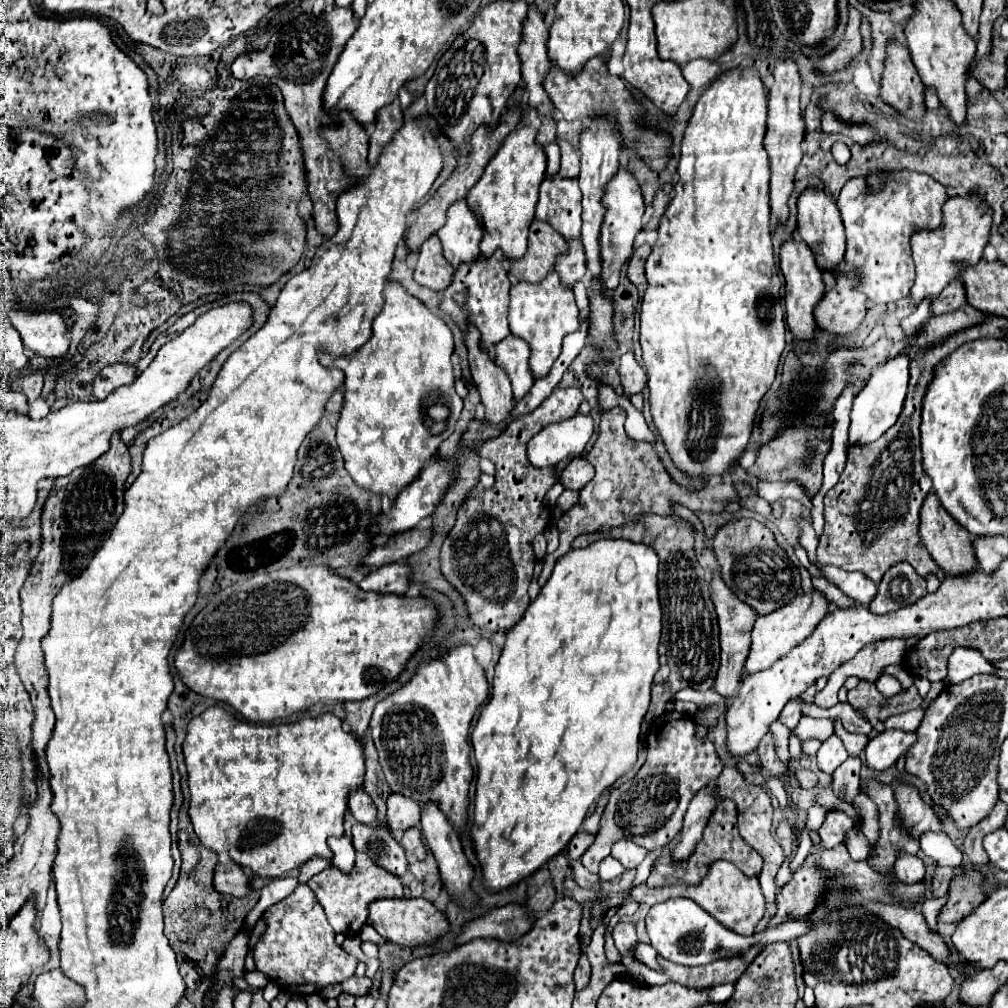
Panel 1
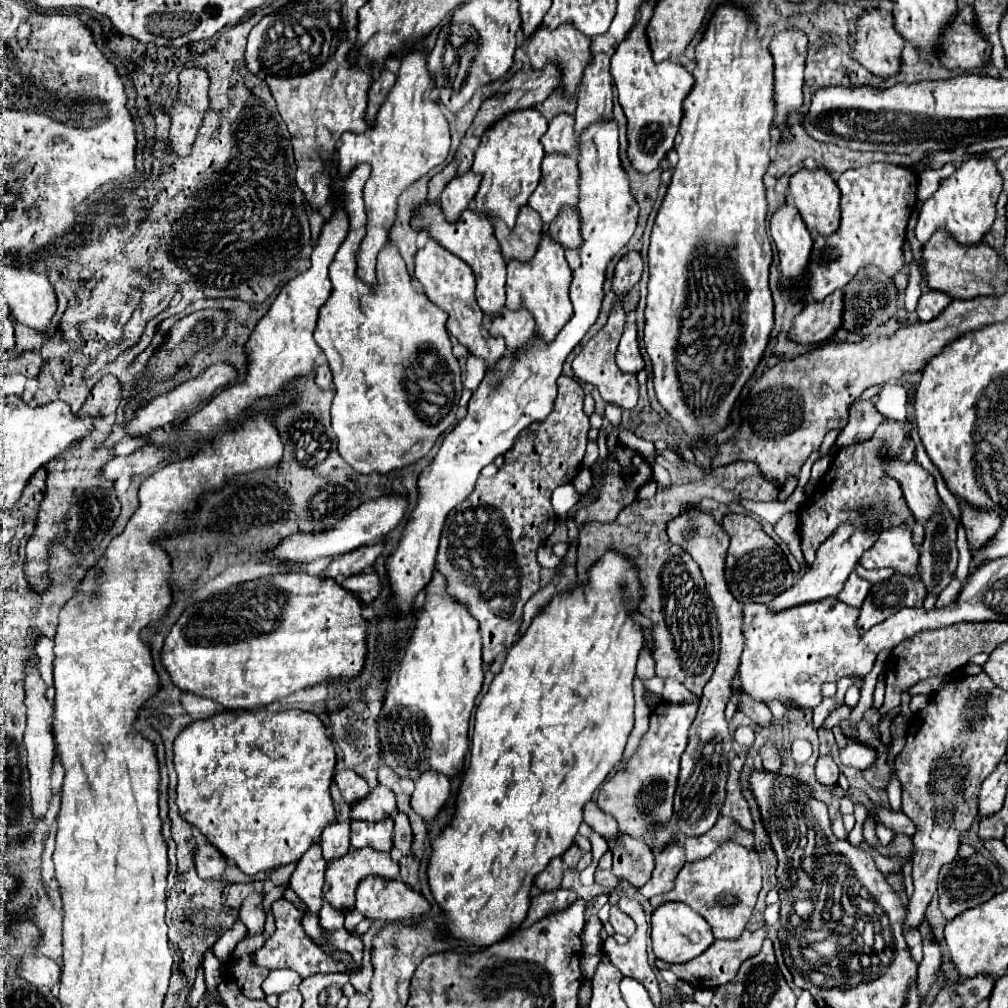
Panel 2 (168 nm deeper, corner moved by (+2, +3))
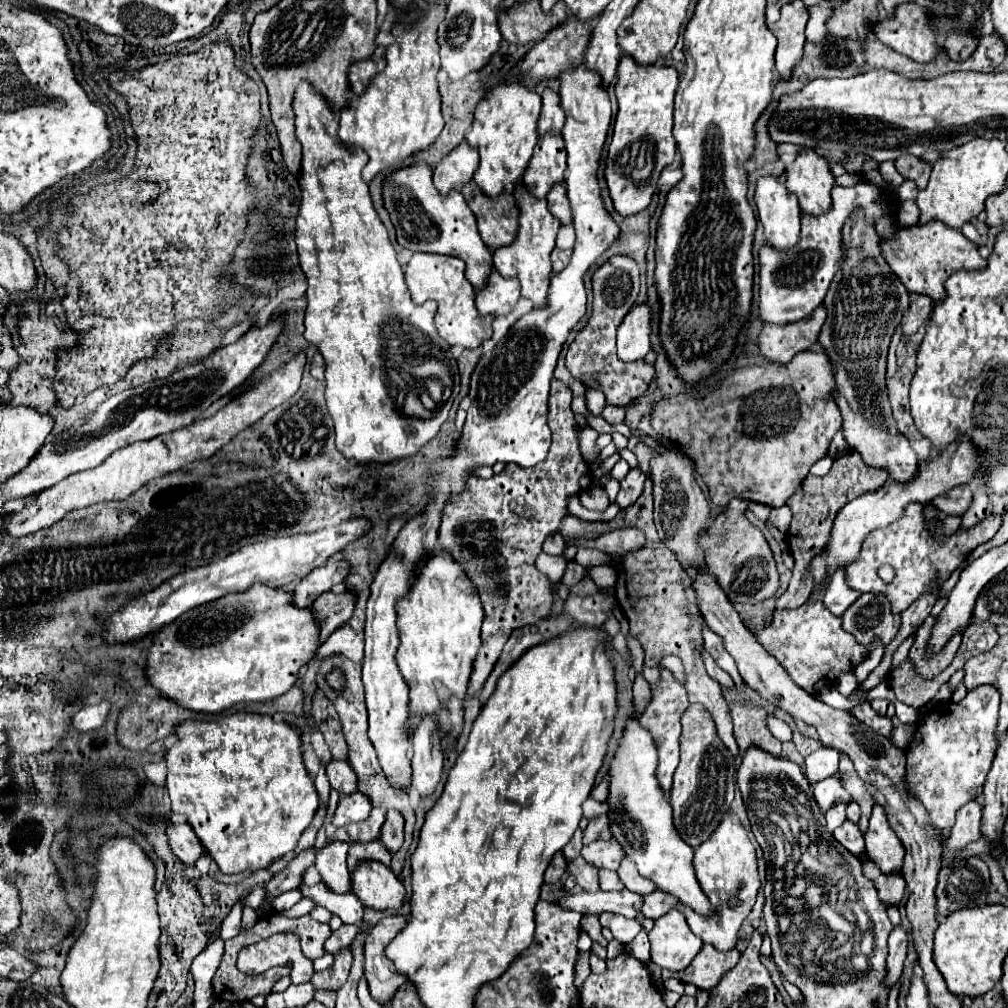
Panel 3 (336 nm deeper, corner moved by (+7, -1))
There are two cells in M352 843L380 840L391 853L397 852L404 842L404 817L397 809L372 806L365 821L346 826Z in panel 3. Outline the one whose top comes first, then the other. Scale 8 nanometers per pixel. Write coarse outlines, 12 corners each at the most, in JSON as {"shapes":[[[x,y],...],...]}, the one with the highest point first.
{"shapes":[[[372,806],[365,821],[346,826],[352,843],[379,839],[386,809]],[[386,809],[379,839],[391,853],[404,842],[404,817]]]}

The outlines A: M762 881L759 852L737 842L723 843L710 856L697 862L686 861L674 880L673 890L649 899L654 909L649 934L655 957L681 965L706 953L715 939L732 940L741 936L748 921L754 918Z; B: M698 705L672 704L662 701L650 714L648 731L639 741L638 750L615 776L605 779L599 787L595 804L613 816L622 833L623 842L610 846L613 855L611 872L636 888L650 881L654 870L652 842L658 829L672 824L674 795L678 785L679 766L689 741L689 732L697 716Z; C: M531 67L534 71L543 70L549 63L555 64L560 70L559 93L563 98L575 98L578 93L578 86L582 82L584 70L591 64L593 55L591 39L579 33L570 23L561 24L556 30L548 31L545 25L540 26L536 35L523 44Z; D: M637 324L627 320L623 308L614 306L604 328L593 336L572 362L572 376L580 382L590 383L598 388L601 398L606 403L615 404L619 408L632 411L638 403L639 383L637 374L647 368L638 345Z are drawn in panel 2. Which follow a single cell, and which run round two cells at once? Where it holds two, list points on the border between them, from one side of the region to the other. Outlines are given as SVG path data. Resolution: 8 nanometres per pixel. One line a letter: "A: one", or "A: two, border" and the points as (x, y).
A: two, border (654, 909), (667, 901), (687, 903), (707, 921), (715, 938)
B: two, border (622, 835), (627, 834), (634, 838), (640, 838), (644, 842), (651, 843)
C: one
D: two, border (628, 320), (619, 338), (614, 361), (623, 372), (635, 375)

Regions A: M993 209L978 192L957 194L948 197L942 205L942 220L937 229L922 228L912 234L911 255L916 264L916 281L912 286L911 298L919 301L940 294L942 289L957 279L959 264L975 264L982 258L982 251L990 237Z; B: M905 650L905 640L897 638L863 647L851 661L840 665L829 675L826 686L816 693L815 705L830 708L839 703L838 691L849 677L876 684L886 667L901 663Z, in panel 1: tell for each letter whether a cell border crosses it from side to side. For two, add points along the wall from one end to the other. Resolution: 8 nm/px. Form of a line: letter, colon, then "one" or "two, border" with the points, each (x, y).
A: one
B: one

